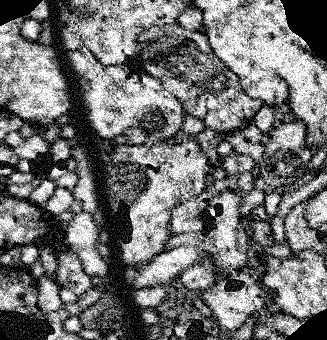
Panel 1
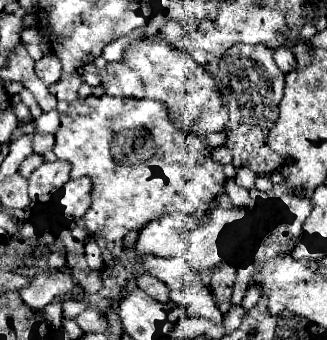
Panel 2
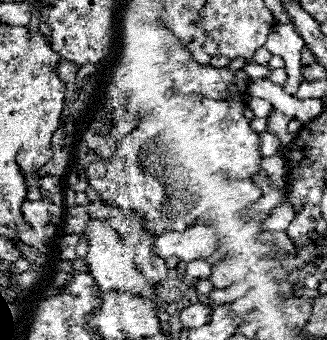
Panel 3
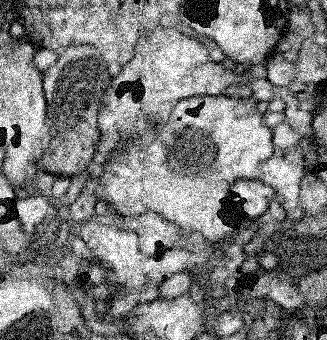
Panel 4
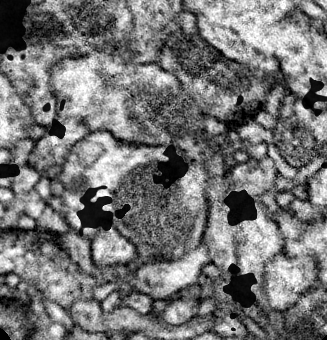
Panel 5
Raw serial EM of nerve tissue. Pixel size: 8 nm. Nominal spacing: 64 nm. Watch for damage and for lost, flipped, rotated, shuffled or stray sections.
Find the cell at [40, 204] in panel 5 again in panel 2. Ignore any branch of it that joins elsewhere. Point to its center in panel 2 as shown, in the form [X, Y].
[42, 142]

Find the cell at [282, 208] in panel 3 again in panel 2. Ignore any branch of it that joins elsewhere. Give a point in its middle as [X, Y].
[51, 175]

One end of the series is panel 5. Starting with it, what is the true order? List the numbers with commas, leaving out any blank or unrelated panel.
5, 3, 1, 4, 2

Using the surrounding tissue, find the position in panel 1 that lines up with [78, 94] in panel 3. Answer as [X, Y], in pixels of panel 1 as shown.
[196, 52]

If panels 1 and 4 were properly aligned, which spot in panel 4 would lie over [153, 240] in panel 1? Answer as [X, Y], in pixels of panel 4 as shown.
[190, 230]

